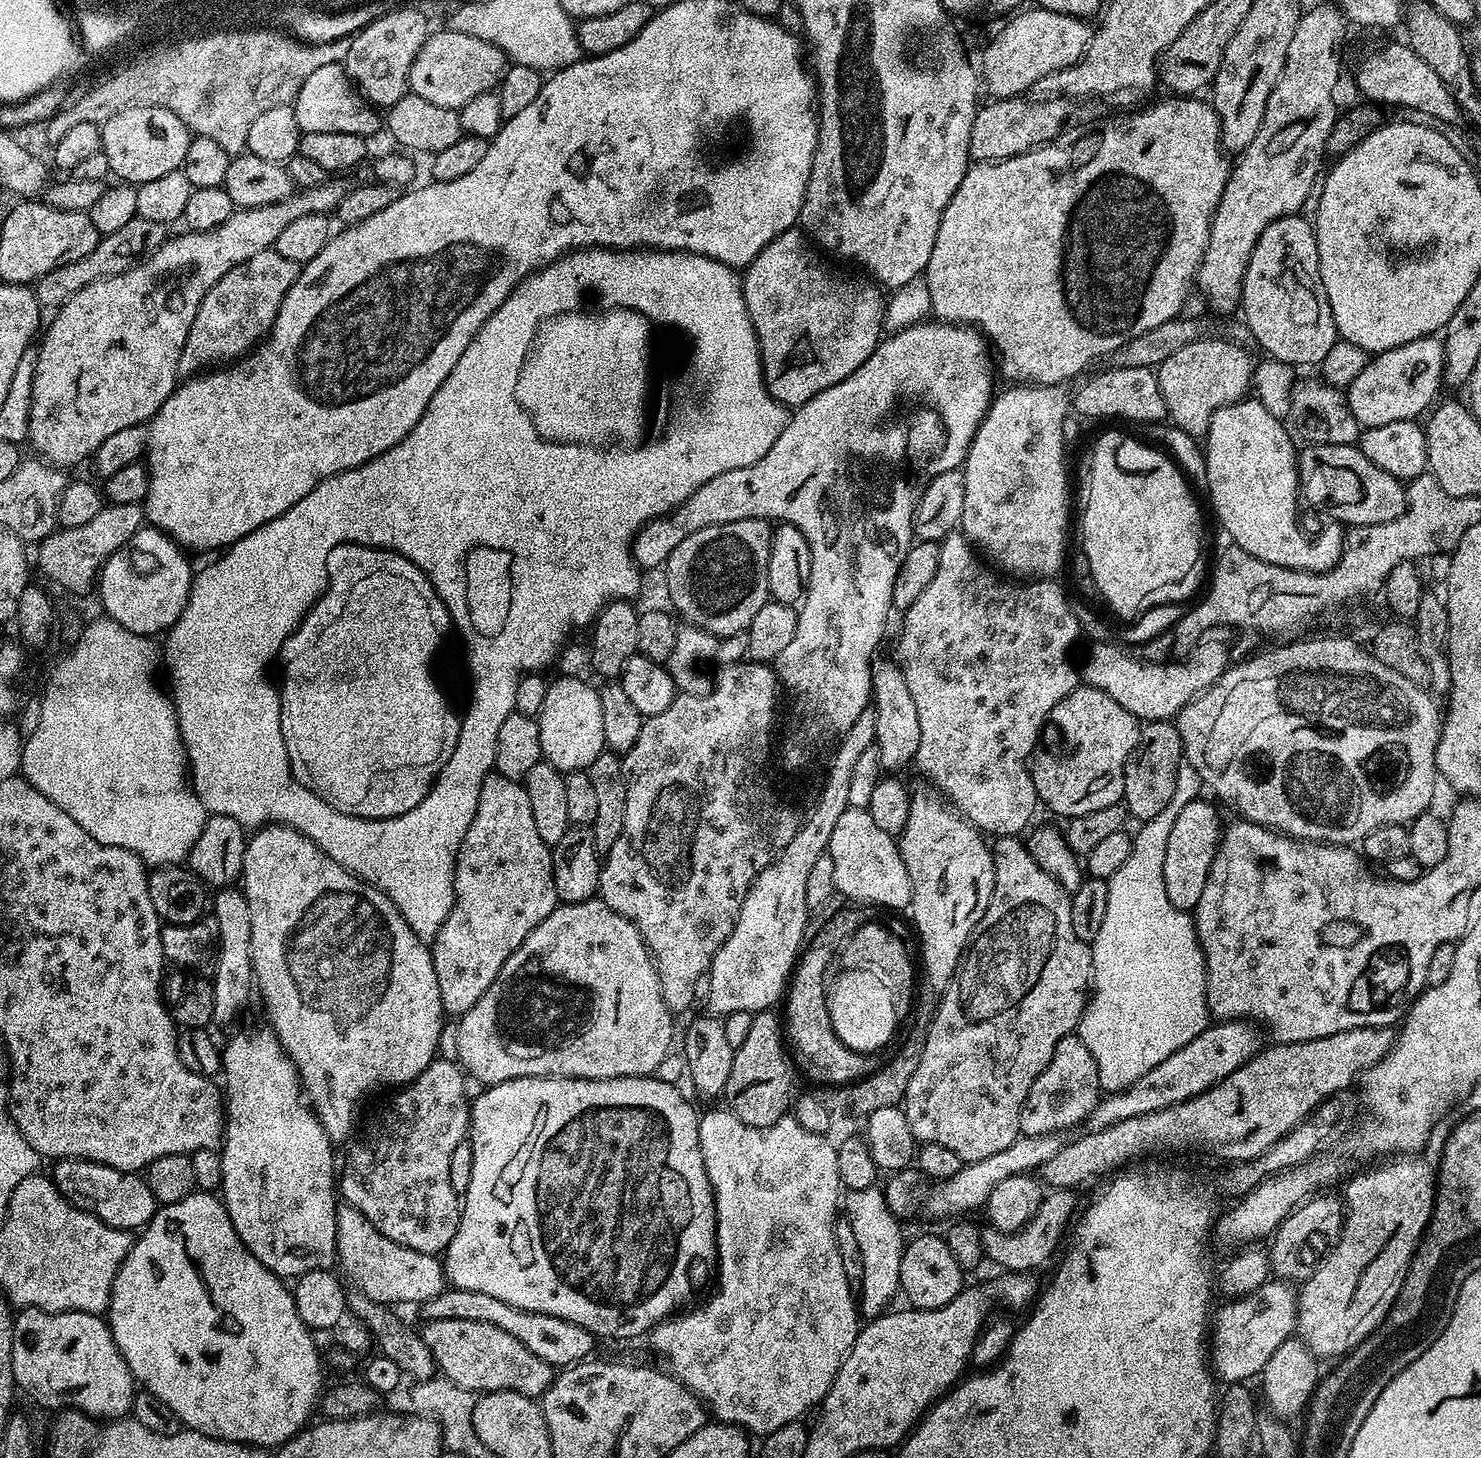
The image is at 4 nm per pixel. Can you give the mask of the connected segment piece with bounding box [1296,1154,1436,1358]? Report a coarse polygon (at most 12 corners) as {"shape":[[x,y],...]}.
{"shape":[[1420,1154],[1345,1186],[1299,1339],[1340,1358],[1402,1290],[1436,1198]]}

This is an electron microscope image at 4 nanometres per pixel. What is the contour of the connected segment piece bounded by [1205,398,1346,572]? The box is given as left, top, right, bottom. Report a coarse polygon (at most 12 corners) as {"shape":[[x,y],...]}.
{"shape":[[1255,398],[1206,433],[1206,492],[1235,547],[1329,572],[1346,532],[1296,521],[1298,448]]}

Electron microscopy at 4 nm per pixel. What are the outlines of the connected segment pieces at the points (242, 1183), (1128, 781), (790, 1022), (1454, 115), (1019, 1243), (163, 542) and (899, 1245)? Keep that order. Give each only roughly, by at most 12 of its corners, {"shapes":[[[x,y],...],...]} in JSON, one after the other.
{"shapes":[[[271,1027],[222,1048],[224,1209],[281,1278],[337,1263],[338,1176]],[[1145,723],[1124,771],[1133,821],[1174,798],[1184,760],[1175,723]],[[844,907],[807,941],[782,1027],[816,1086],[874,1074],[879,1055],[844,1045],[830,1022],[828,967],[866,923]],[[1407,43],[1356,64],[1365,101],[1401,104],[1441,125],[1458,102]],[[1051,1189],[1013,1232],[980,1233],[1004,1272],[1035,1273],[1078,1212],[1075,1191]],[[135,532],[100,570],[107,619],[156,638],[192,592],[185,549]],[[883,1187],[842,1196],[862,1250],[858,1308],[900,1292],[906,1235]]]}

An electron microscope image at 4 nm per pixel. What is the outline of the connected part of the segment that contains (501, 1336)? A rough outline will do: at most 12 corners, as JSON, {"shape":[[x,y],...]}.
{"shape":[[430,1320],[439,1375],[543,1397],[553,1365],[486,1322]]}

